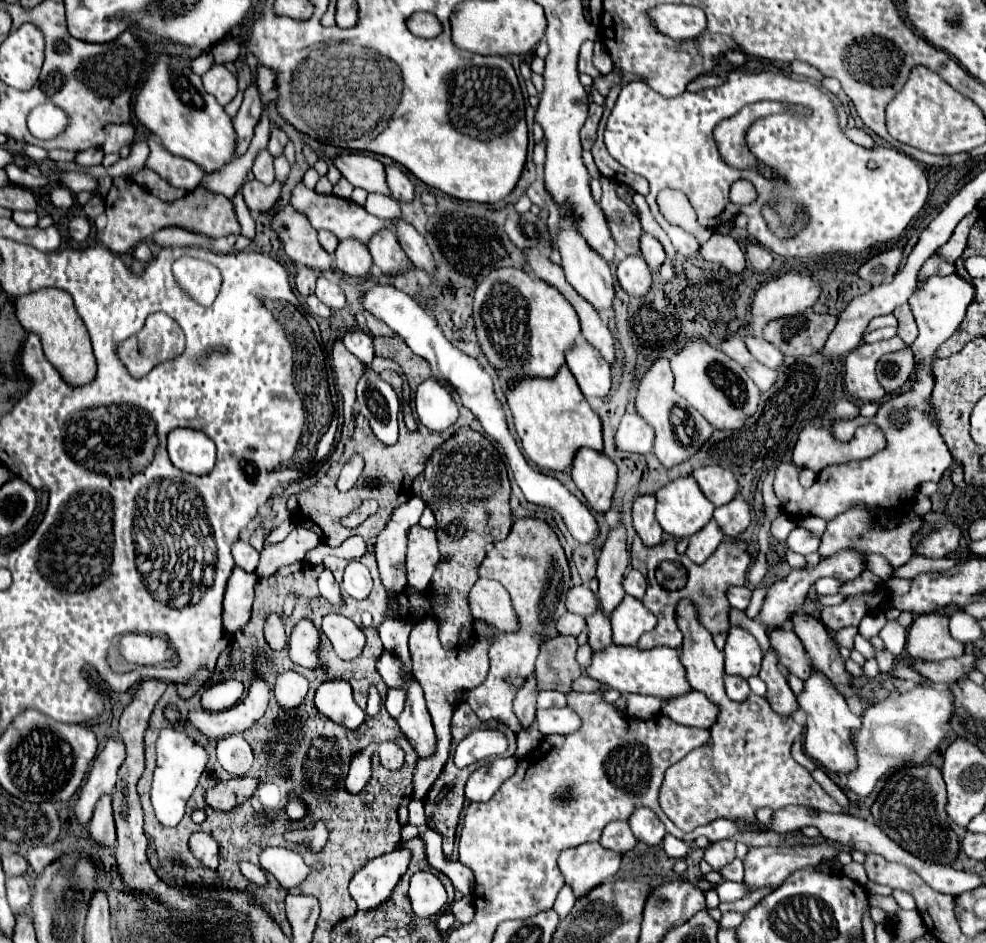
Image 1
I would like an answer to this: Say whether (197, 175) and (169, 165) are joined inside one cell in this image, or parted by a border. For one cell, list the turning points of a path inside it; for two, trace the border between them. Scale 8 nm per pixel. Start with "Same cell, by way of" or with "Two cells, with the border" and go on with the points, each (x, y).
Same cell, by way of (183, 164)

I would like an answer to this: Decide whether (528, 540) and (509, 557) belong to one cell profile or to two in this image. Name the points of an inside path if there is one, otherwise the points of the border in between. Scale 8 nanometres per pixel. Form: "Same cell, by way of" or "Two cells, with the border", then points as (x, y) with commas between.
Same cell, by way of (517, 545)

